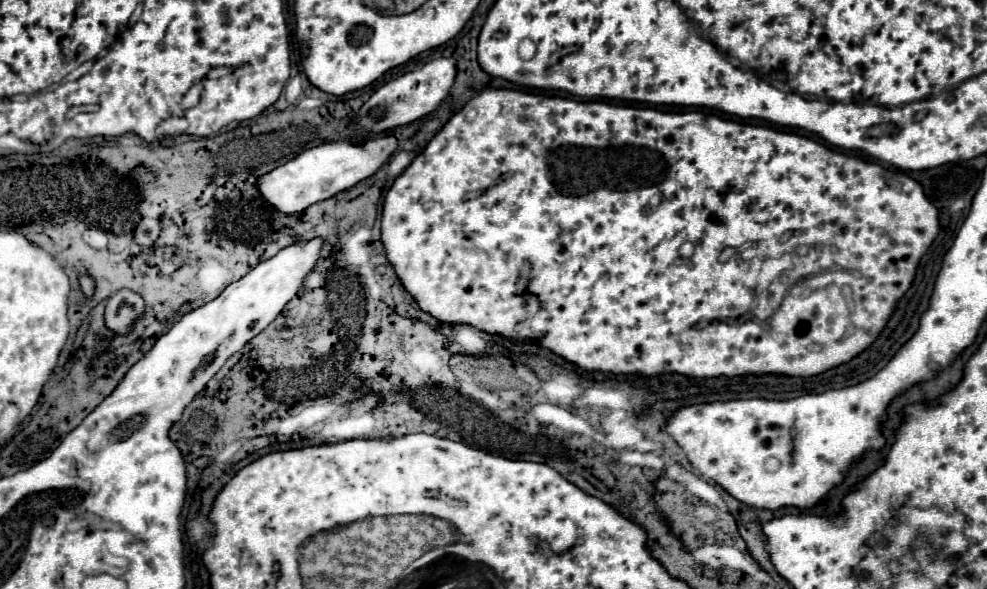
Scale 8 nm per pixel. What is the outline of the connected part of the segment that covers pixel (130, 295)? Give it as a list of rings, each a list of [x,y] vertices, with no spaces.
[[[118,290],[106,306],[106,326],[116,334],[126,334],[132,322],[144,312],[144,300],[132,290]]]

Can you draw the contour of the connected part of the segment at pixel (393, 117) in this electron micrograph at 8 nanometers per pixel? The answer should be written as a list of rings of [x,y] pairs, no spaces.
[[[436,58],[432,62],[426,62],[420,70],[412,70],[396,80],[390,80],[382,84],[370,98],[368,102],[360,108],[356,122],[374,134],[386,132],[390,128],[410,124],[438,108],[438,104],[448,96],[454,78],[456,78],[456,60],[454,58]]]

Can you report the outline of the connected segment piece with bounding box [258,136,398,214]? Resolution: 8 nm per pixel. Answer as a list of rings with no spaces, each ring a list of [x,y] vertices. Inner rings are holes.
[[[378,136],[378,138],[366,138],[360,144],[354,144],[352,140],[336,140],[326,142],[316,148],[310,148],[296,156],[294,160],[286,162],[284,166],[272,170],[270,174],[262,176],[258,180],[258,190],[270,202],[284,214],[298,214],[306,210],[308,206],[332,198],[334,194],[352,188],[354,184],[374,176],[394,154],[398,146],[398,140],[394,136]]]

